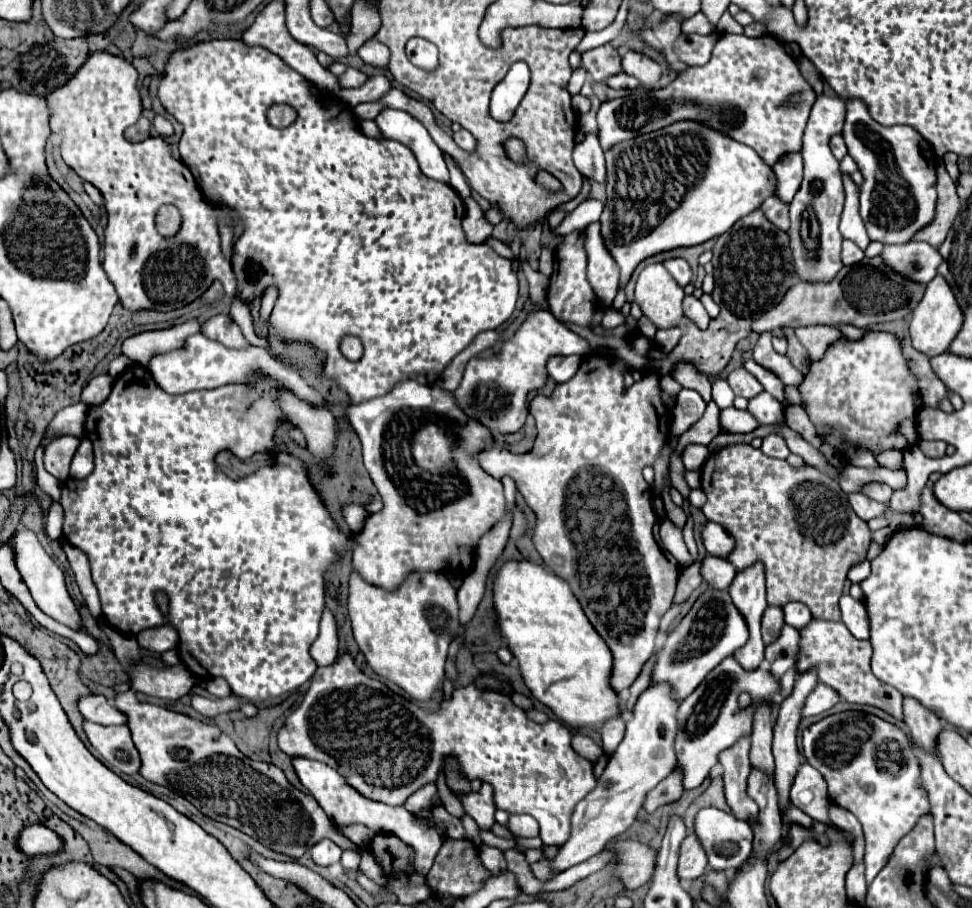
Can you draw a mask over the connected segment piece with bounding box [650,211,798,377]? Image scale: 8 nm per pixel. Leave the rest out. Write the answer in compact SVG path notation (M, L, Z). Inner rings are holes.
M760 211L744 217L730 233L724 235L724 243L712 247L712 265L714 265L714 293L712 299L720 307L720 315L710 321L708 329L696 329L688 317L682 319L684 335L680 345L670 351L662 361L650 363L650 371L658 375L670 375L678 363L690 363L706 377L718 377L728 365L734 347L740 339L748 337L752 321L770 311L784 293L798 281L792 265L790 239L784 231L778 231Z

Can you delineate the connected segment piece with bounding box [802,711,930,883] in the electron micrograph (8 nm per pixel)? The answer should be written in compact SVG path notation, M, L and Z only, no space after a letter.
M846 711L812 723L802 733L808 763L818 769L828 785L830 801L858 817L866 837L866 881L880 873L898 841L930 811L928 795L920 787L920 765L904 731L876 715Z

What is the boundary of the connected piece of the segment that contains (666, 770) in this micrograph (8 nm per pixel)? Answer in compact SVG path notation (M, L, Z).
M668 685L648 687L634 707L634 713L626 721L626 735L614 755L610 757L604 773L598 779L594 791L584 797L572 813L572 829L568 841L550 859L550 871L562 873L594 855L598 855L604 845L618 835L622 835L636 819L646 793L654 789L664 777L668 777L676 765L674 737L676 737L676 711L678 701L674 701Z

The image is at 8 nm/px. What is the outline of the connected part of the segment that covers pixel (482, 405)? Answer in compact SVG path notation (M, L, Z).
M541 310L530 314L514 337L502 343L500 355L494 357L474 357L464 369L464 377L454 393L458 407L468 415L476 417L480 425L498 433L516 433L524 427L528 415L528 395L540 391L548 381L546 363L554 355L580 355L588 351L590 345L580 335L572 333L549 311Z

